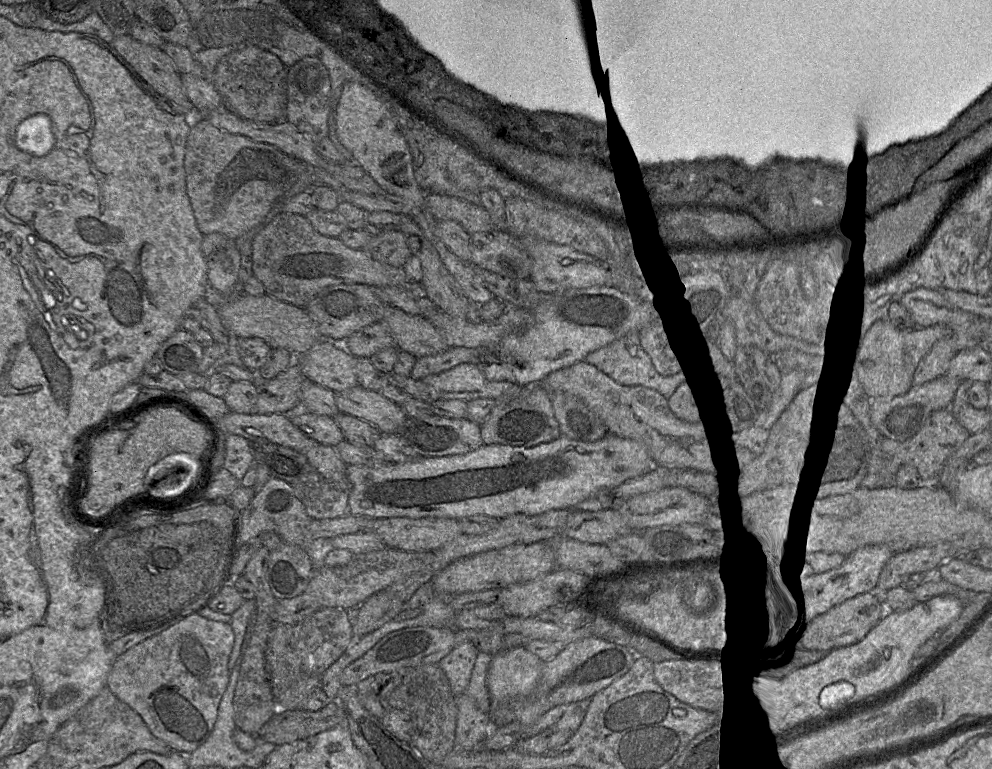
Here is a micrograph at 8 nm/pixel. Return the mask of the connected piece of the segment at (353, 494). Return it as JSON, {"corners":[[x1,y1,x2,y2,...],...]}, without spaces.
{"corners":[[560,435,555,440,533,446,482,444,462,455,420,456,404,463,385,462,374,467,346,465,346,476,350,483,348,512,353,516,374,519,459,519,484,515,501,520,516,513,536,516,551,510,573,508,602,488,617,487,654,468,644,445,611,435,596,442,582,442]]}

